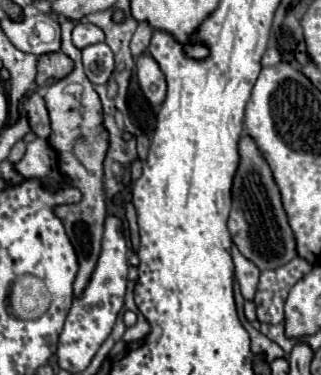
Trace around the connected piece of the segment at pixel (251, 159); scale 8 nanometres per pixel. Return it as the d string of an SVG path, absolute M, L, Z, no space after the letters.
M243 133L239 139L239 167L233 179L231 197L233 197L233 205L229 213L229 231L233 243L251 263L255 263L261 271L265 271L265 269L281 267L297 255L295 237L289 227L285 209L281 205L279 187L273 179L273 173L265 157L261 155L259 147L247 133Z

